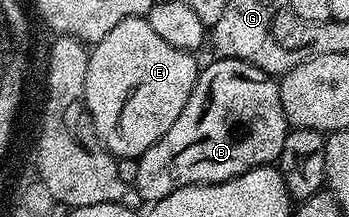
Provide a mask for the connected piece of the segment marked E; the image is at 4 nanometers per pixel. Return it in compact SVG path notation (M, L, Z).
M146 16L121 19L121 23L117 23L117 27L113 27L113 31L109 31L109 35L105 35L105 39L94 42L93 48L90 50L87 58L85 99L87 100L87 110L91 116L91 121L95 125L95 134L112 155L116 158L139 158L145 150L149 147L153 147L153 143L157 143L157 139L161 139L161 135L165 135L165 131L169 131L169 127L173 127L173 123L177 123L177 115L181 115L185 103L189 103L189 95L193 91L193 87L199 78L201 65L200 62L195 62L195 59L197 59L195 53L186 53L177 47L169 47L169 43L165 43L165 39L158 37L158 35L153 32L153 27L149 27Z

